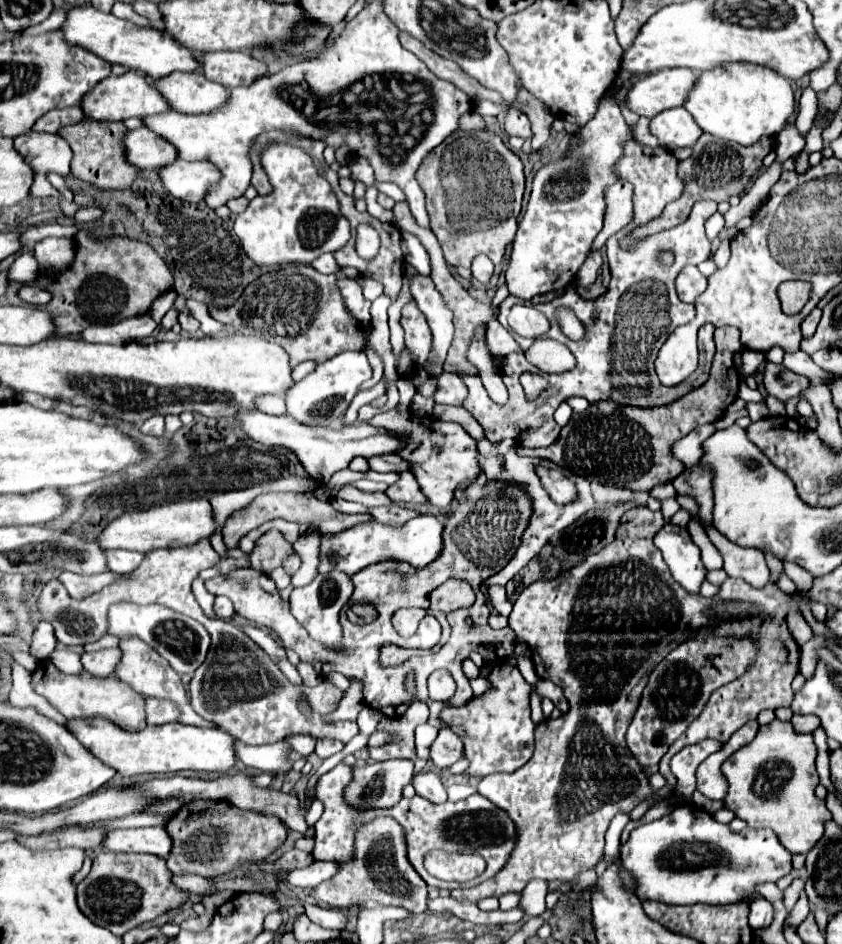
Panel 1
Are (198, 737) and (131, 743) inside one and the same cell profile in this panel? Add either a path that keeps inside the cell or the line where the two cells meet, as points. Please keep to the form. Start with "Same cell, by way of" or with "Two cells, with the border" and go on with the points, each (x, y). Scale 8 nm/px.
Same cell, by way of (165, 744)

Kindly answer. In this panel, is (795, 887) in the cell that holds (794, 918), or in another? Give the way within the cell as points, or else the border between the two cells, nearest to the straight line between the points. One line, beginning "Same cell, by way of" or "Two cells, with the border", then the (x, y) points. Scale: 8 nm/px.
Two cells, with the border (788, 914), (792, 912), (792, 910), (794, 909), (794, 906), (798, 901), (800, 892), (804, 889)

